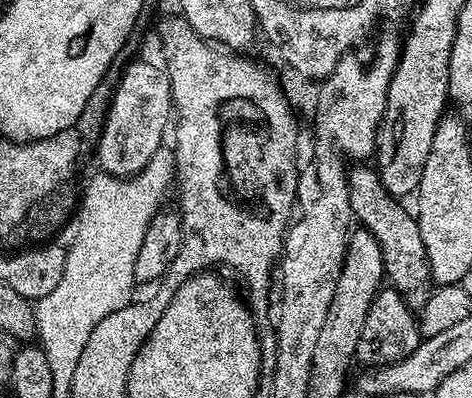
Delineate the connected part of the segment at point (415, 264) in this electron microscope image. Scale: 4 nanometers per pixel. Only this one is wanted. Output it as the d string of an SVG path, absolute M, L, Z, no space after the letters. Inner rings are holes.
M356 165L347 172L348 192L352 214L362 222L363 230L371 233L382 249L384 262L384 278L406 301L406 305L413 313L419 313L422 305L430 297L434 286L430 265L426 257L426 245L422 245L422 233L416 224L415 214L403 207L397 196L391 195L380 180L379 171L368 165Z

